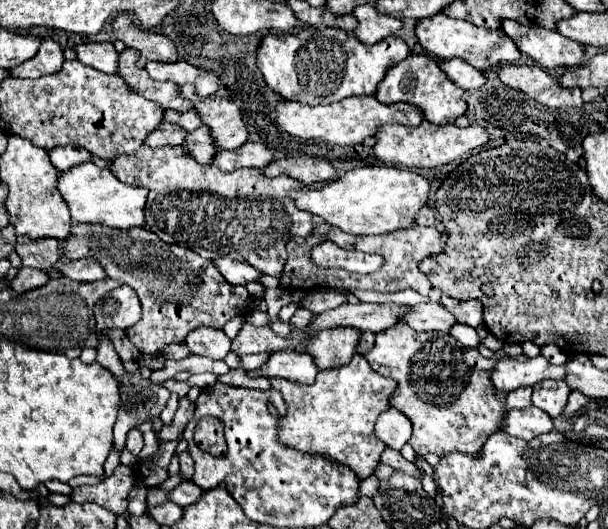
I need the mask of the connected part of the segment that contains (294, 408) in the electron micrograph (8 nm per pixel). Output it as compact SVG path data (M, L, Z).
M354 354L352 362L346 366L318 372L312 386L300 386L278 378L274 380L274 390L282 392L288 406L278 422L278 442L300 452L324 456L336 464L346 464L364 480L374 472L386 448L372 430L378 414L388 410L388 398L394 388L396 382L380 378L360 354Z

